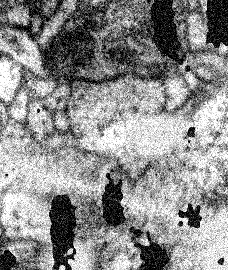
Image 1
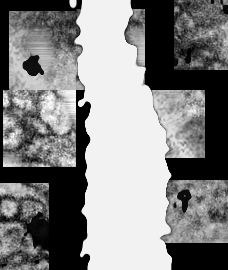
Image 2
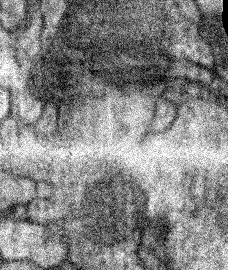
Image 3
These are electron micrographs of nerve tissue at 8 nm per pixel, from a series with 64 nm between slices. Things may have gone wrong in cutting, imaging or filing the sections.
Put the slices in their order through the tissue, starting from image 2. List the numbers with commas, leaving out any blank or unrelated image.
2, 3, 1

